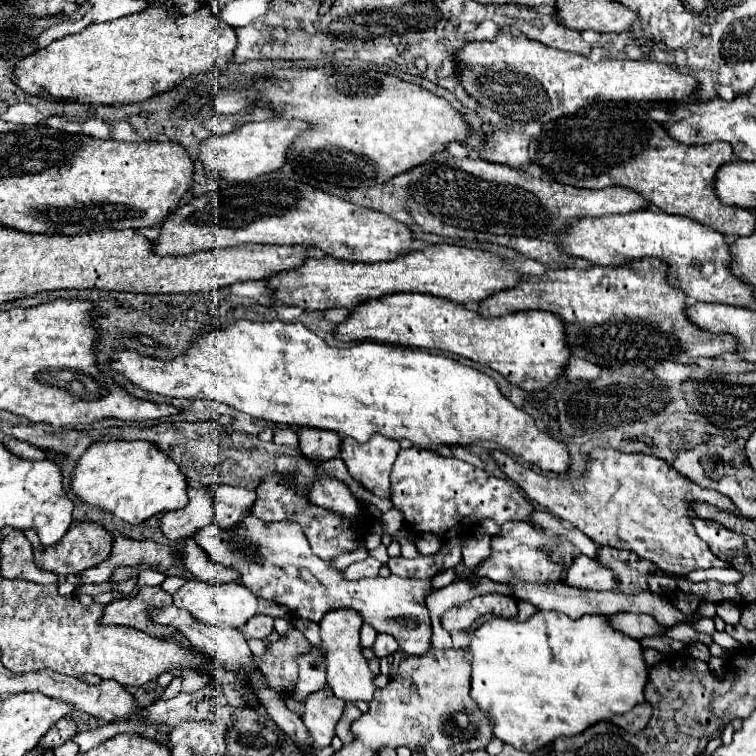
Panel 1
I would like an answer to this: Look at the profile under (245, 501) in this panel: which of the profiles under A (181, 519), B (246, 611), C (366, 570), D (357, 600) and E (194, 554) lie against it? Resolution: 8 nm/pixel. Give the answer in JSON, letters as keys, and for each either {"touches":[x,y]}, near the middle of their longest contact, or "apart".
{"A":{"touches":[213,506]},"B":"apart","C":"apart","D":{"touches":[233,526]},"E":"apart"}

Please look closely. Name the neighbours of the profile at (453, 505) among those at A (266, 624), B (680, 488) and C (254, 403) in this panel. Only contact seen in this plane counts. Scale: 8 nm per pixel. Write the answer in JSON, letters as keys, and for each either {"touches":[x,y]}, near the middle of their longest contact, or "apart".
{"A":"apart","B":{"touches":[521,491]},"C":{"touches":[424,450]}}

